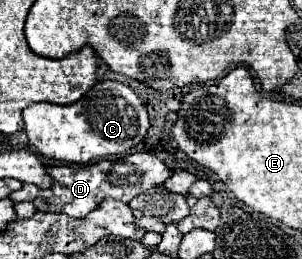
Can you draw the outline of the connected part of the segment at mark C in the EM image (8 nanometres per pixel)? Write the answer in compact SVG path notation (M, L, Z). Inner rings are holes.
M100 80L90 88L90 96L82 100L58 106L58 104L30 104L24 108L24 130L28 134L28 146L40 156L50 160L62 160L70 164L98 162L106 156L128 154L150 126L148 112L134 90L122 82Z

